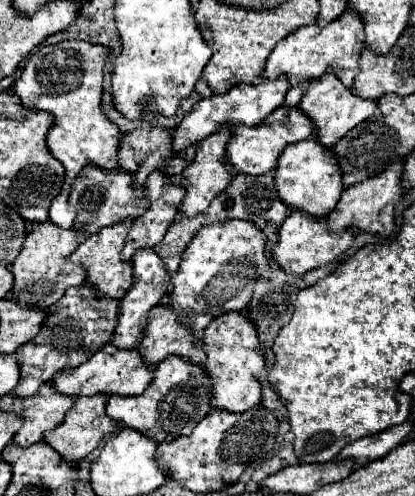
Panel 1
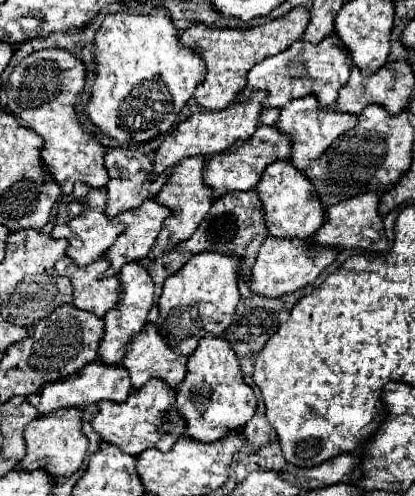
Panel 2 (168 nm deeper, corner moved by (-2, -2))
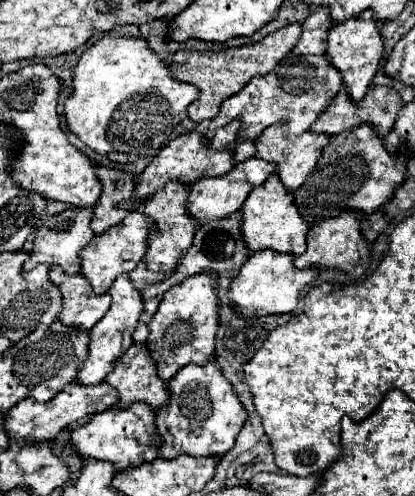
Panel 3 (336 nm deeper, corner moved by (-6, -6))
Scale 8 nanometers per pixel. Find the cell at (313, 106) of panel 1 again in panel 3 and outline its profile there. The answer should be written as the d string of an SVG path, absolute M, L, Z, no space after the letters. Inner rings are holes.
M272 125L272 127L264 129L260 133L260 137L256 139L256 155L254 157L276 163L278 179L282 181L282 185L288 191L296 191L304 183L306 175L316 167L316 161L322 153L324 145L328 145L328 141L330 141L328 135L316 135L316 133L310 133L310 131L306 131L302 135L286 135L284 127Z

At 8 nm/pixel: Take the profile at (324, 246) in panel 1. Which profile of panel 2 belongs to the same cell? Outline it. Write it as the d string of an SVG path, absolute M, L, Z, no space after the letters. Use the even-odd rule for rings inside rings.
M268 237L260 253L256 257L256 263L250 273L250 289L258 295L266 297L280 297L284 293L292 293L296 289L302 289L318 279L318 275L336 259L340 251L332 247L316 247L310 241L304 239L280 239L280 237Z

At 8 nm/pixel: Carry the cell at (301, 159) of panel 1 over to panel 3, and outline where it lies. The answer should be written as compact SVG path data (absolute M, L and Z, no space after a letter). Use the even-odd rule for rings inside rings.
M270 175L266 183L256 187L242 207L242 225L240 233L244 235L244 245L248 251L262 251L272 249L276 253L288 253L288 255L302 255L306 251L306 233L308 223L300 217L292 193L284 189L280 179L276 175Z

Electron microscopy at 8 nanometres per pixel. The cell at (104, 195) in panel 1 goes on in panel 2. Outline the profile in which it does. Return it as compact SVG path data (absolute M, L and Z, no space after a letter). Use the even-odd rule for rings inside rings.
M76 183L74 191L70 195L62 195L56 215L56 225L52 229L52 237L56 239L68 239L70 247L66 251L68 257L72 257L80 267L100 259L110 245L118 239L120 233L124 233L124 223L112 223L108 215L104 215L104 207L108 201L108 193L104 187L88 187L86 183Z

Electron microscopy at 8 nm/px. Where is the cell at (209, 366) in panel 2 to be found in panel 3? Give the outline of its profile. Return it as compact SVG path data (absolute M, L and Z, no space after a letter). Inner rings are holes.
M214 359L206 365L184 367L180 373L176 373L176 377L168 381L168 387L170 403L156 411L156 429L162 443L158 457L222 457L234 447L234 439L248 415Z

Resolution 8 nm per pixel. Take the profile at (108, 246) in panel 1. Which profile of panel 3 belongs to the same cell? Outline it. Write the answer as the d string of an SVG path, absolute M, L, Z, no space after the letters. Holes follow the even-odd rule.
M50 267L48 275L62 293L62 311L58 315L62 325L90 331L94 323L106 315L110 307L110 295L94 295L84 275L68 277L60 267Z

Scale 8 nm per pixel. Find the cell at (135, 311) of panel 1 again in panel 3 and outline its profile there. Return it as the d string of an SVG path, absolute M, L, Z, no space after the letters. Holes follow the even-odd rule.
M120 275L112 287L108 289L112 297L112 305L108 313L90 329L90 343L88 343L88 357L78 367L76 381L82 385L98 385L104 381L104 377L112 371L116 359L132 345L132 331L136 329L136 323L142 313L142 293L132 287L132 281L128 275Z

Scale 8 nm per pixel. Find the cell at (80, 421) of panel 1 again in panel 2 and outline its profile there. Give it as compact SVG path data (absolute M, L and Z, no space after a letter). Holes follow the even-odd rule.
M62 407L42 419L34 419L28 425L28 431L24 431L26 457L20 461L20 467L28 471L42 467L54 477L70 477L72 473L76 473L88 451L88 437L82 433L82 417L84 411L80 407Z

